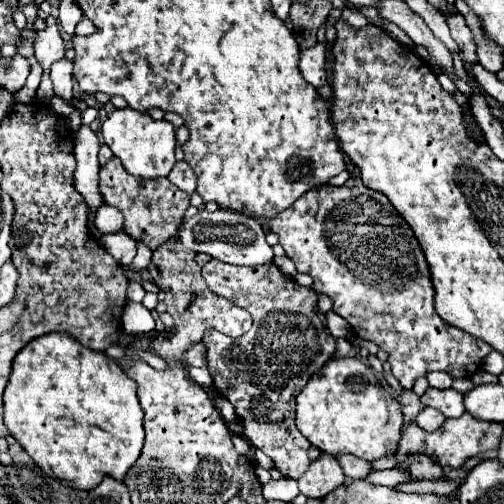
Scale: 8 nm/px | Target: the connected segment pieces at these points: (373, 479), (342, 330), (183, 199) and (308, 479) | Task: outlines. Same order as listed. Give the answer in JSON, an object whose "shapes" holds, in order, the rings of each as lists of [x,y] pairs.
{"shapes":[[[[386,469],[386,471],[372,471],[366,477],[368,483],[378,483],[378,485],[390,485],[394,487],[396,483],[404,483],[404,481],[412,481],[410,473],[400,473],[398,469]]],[[[328,311],[326,313],[326,325],[330,327],[330,333],[334,337],[348,337],[350,335],[350,325],[346,323],[346,319],[342,319],[334,311]]],[[[116,157],[100,169],[100,193],[106,205],[116,207],[124,215],[124,231],[150,249],[156,249],[166,239],[178,235],[182,215],[190,207],[190,195],[174,187],[168,179],[136,179],[124,171]]],[[[320,455],[320,459],[312,461],[308,471],[298,479],[300,493],[304,493],[306,497],[326,497],[342,483],[344,473],[334,455]]]]}

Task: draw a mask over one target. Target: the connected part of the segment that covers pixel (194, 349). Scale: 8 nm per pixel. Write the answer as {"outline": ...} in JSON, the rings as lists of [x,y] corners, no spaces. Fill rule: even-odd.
{"outline":[[[197,343],[186,351],[186,364],[198,368],[206,366],[206,347],[203,343]]]}

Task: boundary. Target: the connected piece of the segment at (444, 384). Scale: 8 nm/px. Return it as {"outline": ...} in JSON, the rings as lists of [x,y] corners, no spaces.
{"outline":[[[428,373],[428,383],[430,387],[440,387],[440,389],[448,389],[452,385],[452,377],[448,373]]]}

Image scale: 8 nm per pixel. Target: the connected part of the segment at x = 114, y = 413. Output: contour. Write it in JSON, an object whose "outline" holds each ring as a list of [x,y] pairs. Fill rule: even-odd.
{"outline":[[[64,333],[34,339],[16,355],[4,389],[4,423],[46,475],[66,479],[76,489],[94,489],[104,475],[122,481],[144,447],[142,409],[136,397],[136,383],[132,383],[122,367],[106,353],[96,353]]]}

